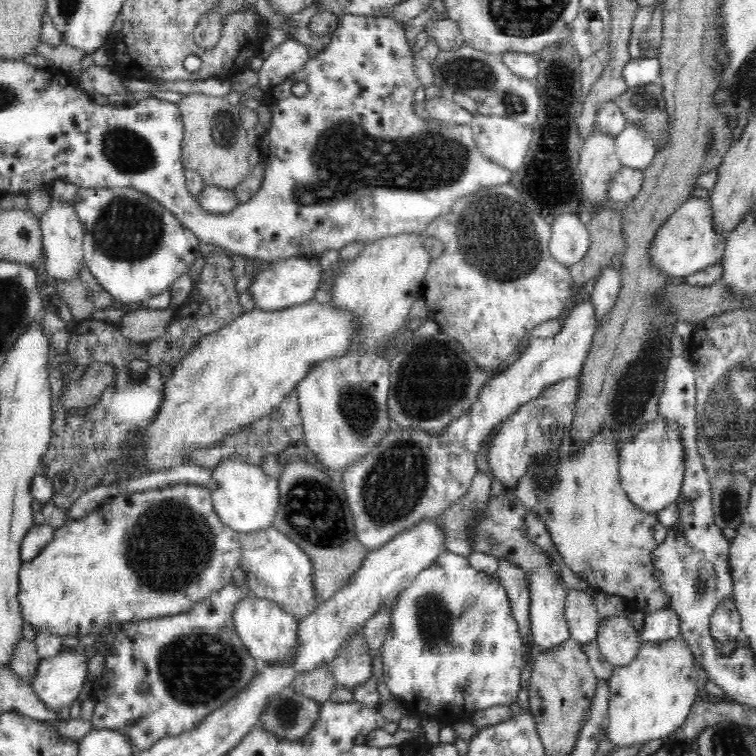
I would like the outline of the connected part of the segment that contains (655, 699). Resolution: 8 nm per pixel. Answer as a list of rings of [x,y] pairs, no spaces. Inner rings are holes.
[[[678,636],[667,641],[641,645],[636,658],[626,666],[615,667],[609,679],[608,739],[616,749],[664,739],[682,727],[698,691],[709,682],[686,641]]]

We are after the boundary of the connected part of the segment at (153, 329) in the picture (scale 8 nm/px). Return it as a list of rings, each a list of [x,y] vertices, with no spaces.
[[[169,307],[164,310],[136,310],[130,312],[118,323],[121,333],[133,343],[146,343],[167,333],[170,324],[174,322],[174,310]]]

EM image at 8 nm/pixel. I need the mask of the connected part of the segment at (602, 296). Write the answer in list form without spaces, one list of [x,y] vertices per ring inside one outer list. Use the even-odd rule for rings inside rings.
[[[613,266],[602,269],[602,272],[596,278],[595,287],[591,295],[591,301],[596,309],[597,328],[602,326],[602,320],[608,316],[611,308],[621,289],[621,276]]]

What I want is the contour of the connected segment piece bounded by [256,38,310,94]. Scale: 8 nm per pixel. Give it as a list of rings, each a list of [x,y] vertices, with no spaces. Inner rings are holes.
[[[287,38],[264,60],[258,71],[259,81],[256,86],[265,94],[270,88],[278,86],[308,62],[308,49],[296,39]]]

